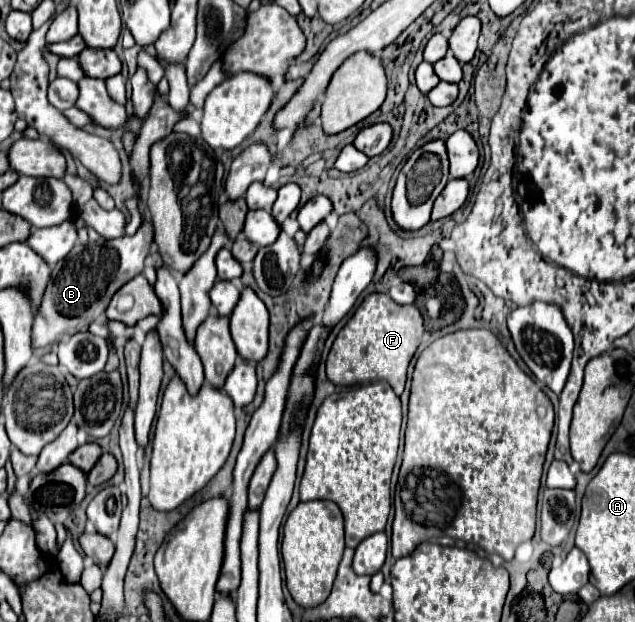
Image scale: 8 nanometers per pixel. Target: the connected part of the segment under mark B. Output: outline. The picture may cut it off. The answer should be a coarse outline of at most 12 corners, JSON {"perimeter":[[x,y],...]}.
{"perimeter":[[152,226],[78,244],[52,268],[32,326],[46,348],[86,332],[142,274]]}

